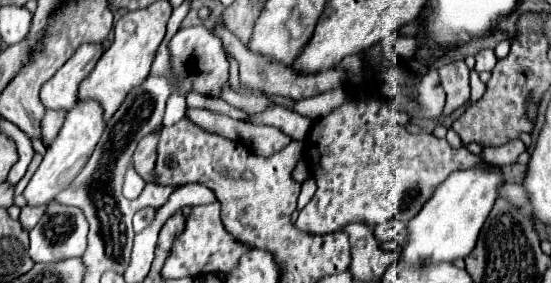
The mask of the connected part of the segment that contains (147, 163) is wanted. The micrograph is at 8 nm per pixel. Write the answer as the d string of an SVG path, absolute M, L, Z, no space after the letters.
M150 134L142 138L138 144L138 150L132 154L132 164L136 172L144 178L144 182L154 182L154 166L156 166L156 144L158 144L158 134Z

